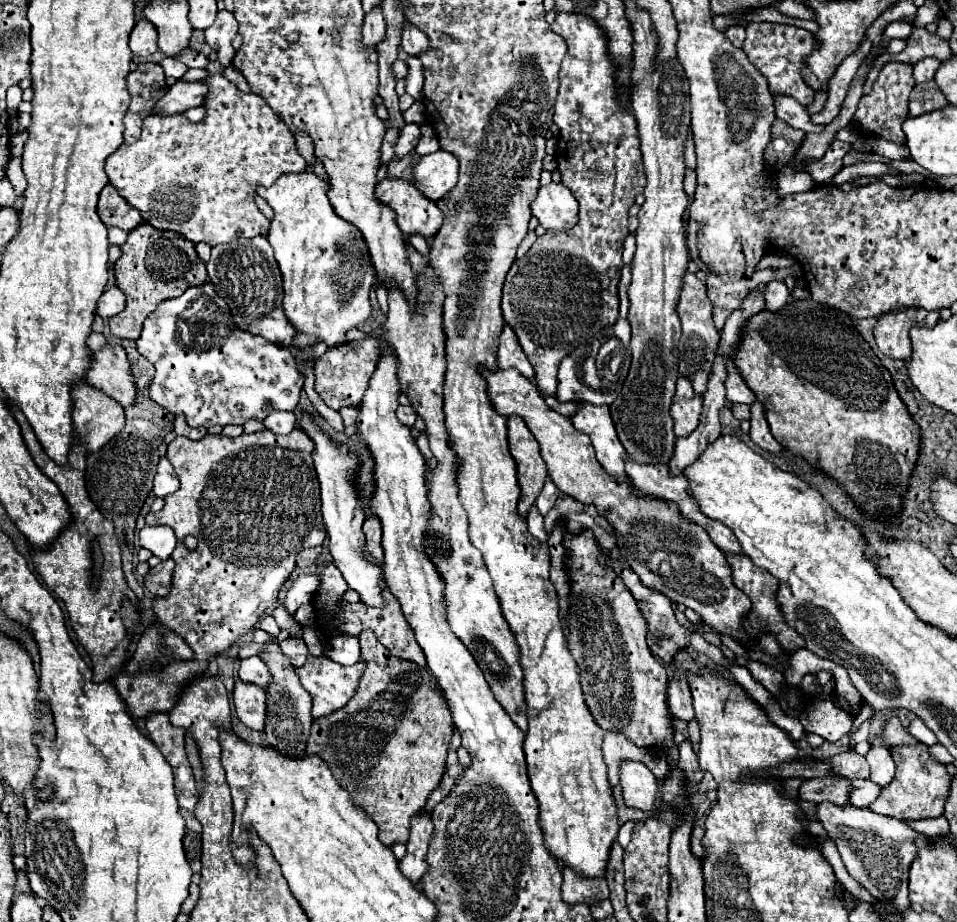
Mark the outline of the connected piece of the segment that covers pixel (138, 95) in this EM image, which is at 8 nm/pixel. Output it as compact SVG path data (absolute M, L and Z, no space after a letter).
M140 63L128 75L128 89L132 95L132 103L124 117L124 143L134 143L140 139L140 127L144 117L152 115L156 103L168 93L166 75L160 65Z

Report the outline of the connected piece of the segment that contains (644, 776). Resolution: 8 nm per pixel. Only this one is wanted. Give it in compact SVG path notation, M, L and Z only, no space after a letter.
M624 761L620 765L620 787L626 807L634 807L644 813L654 809L658 781L646 765L636 761Z

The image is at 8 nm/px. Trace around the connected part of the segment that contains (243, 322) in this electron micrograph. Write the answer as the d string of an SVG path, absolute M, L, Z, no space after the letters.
M266 237L256 239L238 239L228 245L216 245L212 249L212 259L206 265L208 269L208 283L214 285L214 291L218 297L232 301L230 313L234 317L234 323L252 335L262 335L272 343L284 345L284 347L296 347L296 367L302 377L306 377L306 363L314 361L314 349L310 345L298 347L294 345L294 337L298 331L292 327L292 323L286 319L282 309L282 275L278 269L278 263L272 255L272 247Z

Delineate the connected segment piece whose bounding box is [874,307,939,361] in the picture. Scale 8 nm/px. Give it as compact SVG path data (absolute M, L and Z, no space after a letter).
M906 309L906 311L896 311L896 313L886 313L878 317L874 325L874 339L878 343L878 349L892 357L892 359L902 359L906 361L908 355L912 353L912 343L908 339L908 331L914 323L922 321L921 324L931 329L939 321L939 312L934 311L933 320L920 319L918 317L920 309Z

